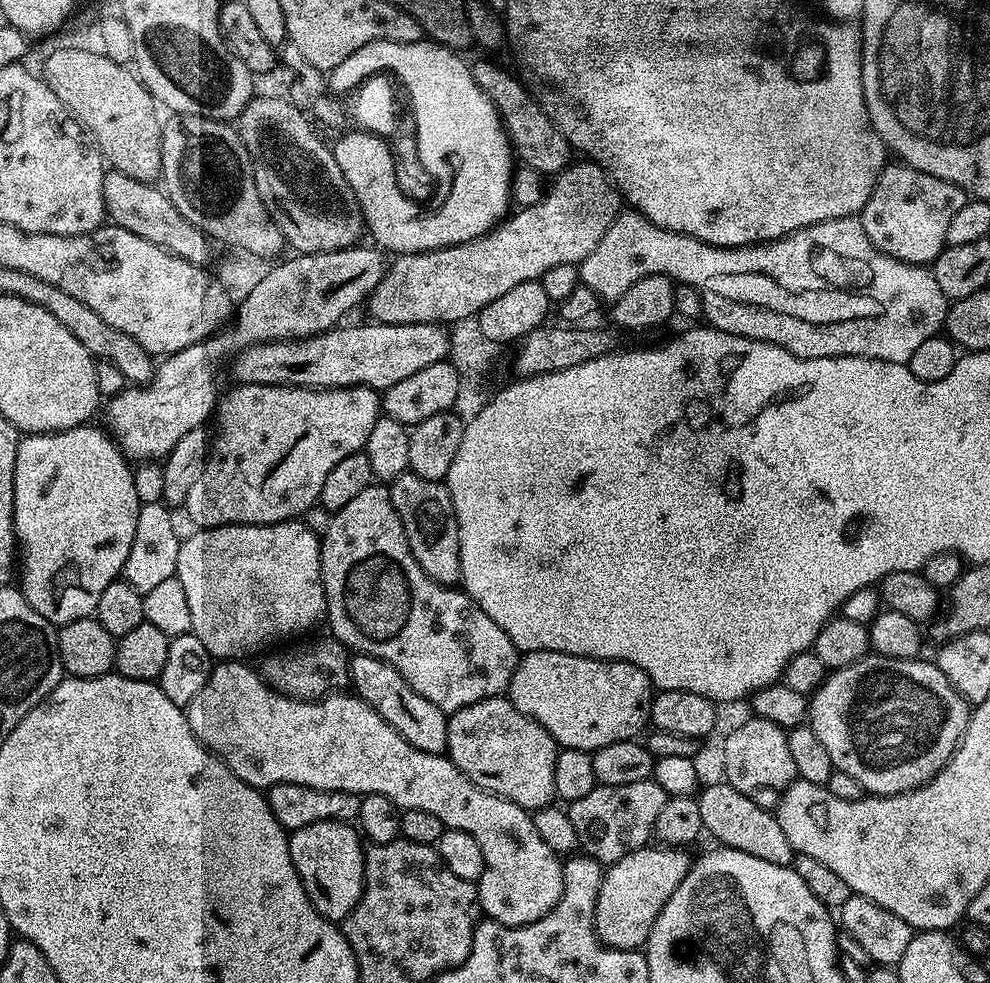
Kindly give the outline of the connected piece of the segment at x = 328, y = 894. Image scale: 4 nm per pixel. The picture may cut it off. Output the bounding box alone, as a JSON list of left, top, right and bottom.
[288,820,364,921]

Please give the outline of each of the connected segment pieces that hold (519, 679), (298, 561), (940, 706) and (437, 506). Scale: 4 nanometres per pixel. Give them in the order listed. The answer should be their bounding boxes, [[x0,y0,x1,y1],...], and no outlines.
[[506,652,653,753],[175,519,325,658],[807,654,970,796],[387,470,462,585]]

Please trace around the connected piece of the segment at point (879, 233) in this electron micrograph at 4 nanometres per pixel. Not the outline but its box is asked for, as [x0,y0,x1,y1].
[858,162,966,265]

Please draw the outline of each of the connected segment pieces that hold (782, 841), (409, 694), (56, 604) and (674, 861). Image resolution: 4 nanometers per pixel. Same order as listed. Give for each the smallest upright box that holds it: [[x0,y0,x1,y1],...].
[[698,783,794,866],[348,654,448,756],[14,422,141,626],[592,846,693,950]]

